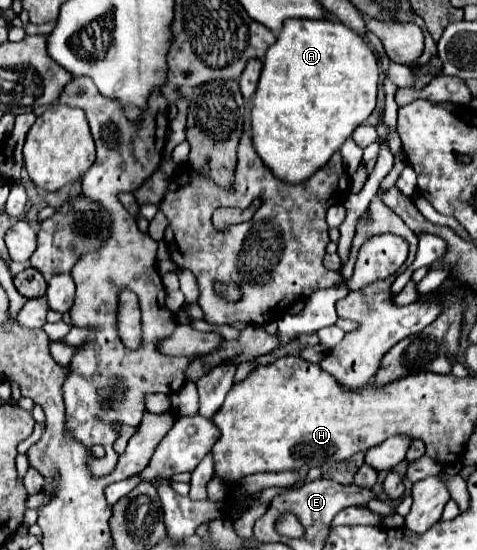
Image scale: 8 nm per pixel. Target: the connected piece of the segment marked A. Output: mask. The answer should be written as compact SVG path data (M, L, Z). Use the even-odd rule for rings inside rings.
M331 18L285 20L275 44L267 50L265 62L261 64L261 60L253 58L247 62L241 74L241 92L244 99L253 105L253 146L265 166L285 182L301 182L301 178L309 178L309 174L315 174L315 170L319 170L343 146L353 130L369 118L377 100L377 82L379 60L369 44L349 26Z

